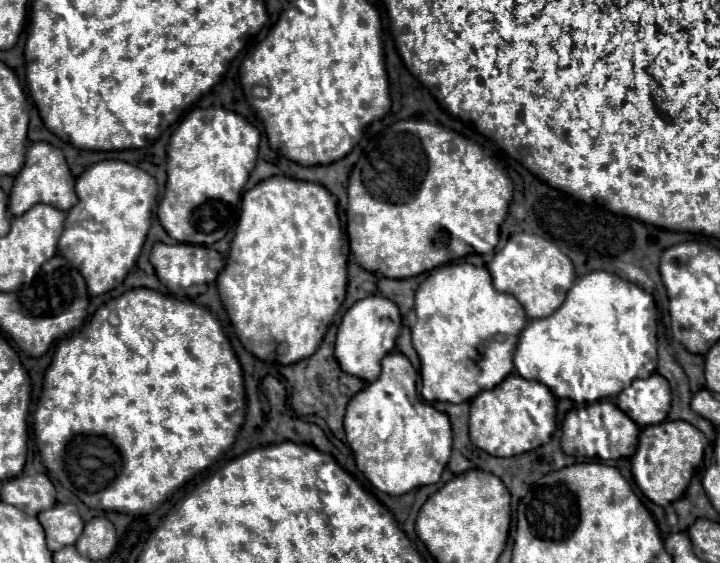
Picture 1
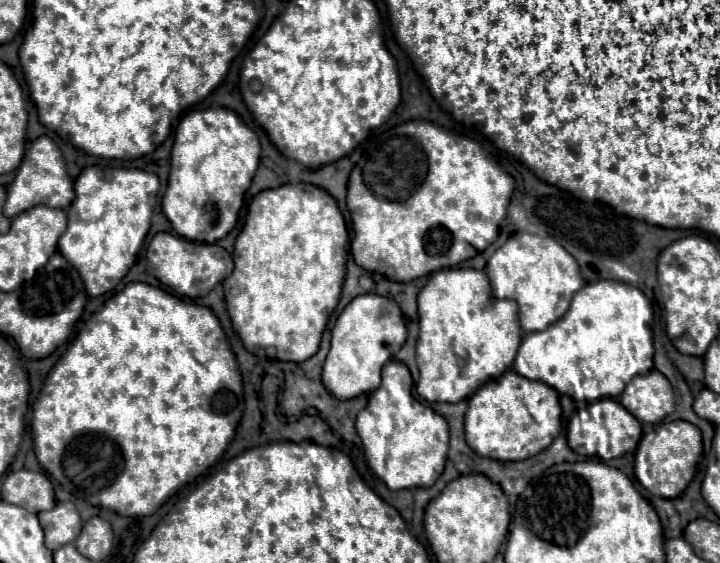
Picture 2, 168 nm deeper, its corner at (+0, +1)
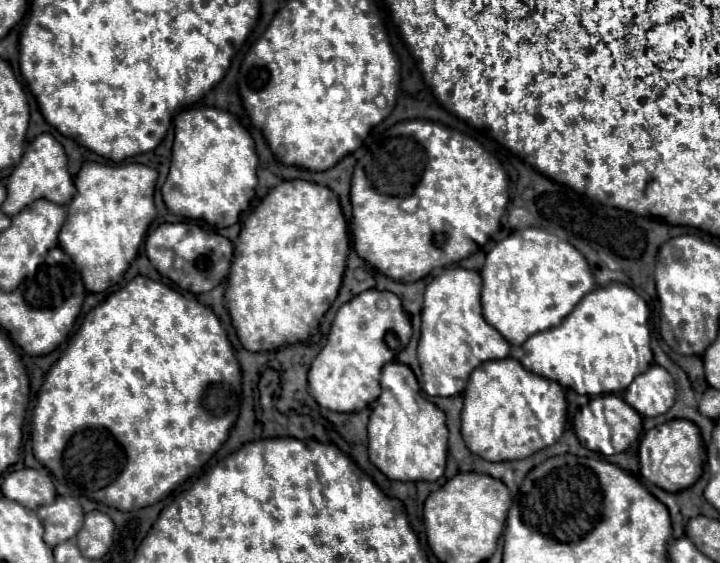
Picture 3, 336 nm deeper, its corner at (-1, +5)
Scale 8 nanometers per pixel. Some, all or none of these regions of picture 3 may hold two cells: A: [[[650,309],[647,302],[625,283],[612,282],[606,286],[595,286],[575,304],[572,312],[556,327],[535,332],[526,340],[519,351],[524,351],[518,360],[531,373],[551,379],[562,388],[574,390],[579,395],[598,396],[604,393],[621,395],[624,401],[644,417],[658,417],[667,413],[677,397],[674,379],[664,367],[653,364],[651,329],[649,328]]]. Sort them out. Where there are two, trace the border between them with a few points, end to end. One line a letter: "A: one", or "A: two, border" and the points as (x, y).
A: two, border (653, 364), (642, 371), (622, 393)

